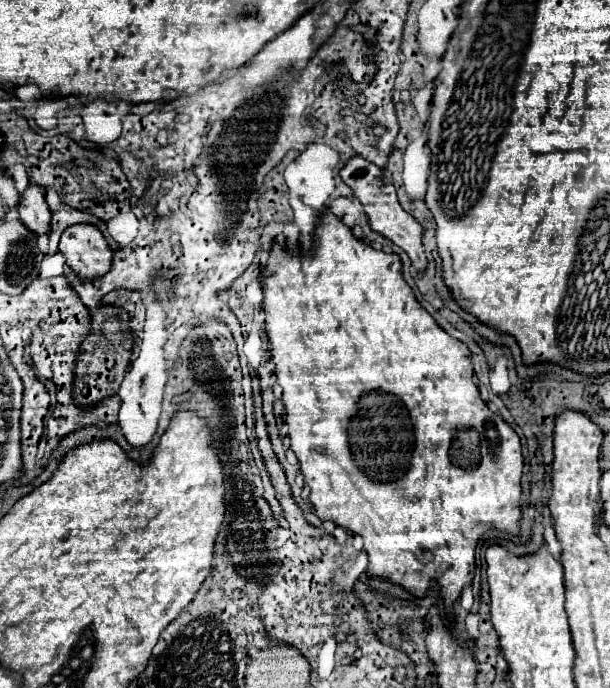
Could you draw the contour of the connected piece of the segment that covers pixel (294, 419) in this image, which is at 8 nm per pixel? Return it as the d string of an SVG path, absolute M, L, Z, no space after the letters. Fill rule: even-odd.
M326 212L322 216L322 220L318 222L318 228L316 228L316 234L314 234L316 242L314 242L314 248L308 250L308 252L298 252L296 256L290 256L286 252L286 248L280 248L280 246L272 246L270 250L270 256L268 256L268 264L266 264L266 270L272 272L270 278L260 278L262 282L262 290L264 290L264 312L266 312L266 334L272 342L272 362L276 364L276 378L278 378L278 384L282 386L282 402L284 402L284 408L286 408L286 422L288 422L288 436L292 440L292 450L300 462L300 470L304 474L304 480L306 480L306 486L310 488L310 502L314 504L314 510L316 510L316 516L320 520L330 520L334 522L336 526L344 528L348 534L356 534L356 536L362 536L364 538L364 550L368 554L368 576L370 578L382 578L382 580L388 580L392 584L398 584L402 586L404 590L408 590L410 594L414 594L416 598L424 598L428 594L428 590L432 588L432 580L436 580L438 588L440 588L440 596L444 600L444 606L446 606L446 614L450 616L452 612L452 604L460 598L460 592L472 584L472 576L468 576L472 570L474 570L474 548L478 546L478 542L484 538L484 534L488 530L500 530L500 532L506 532L506 534L512 534L512 536L520 536L520 520L522 520L522 486L520 486L520 478L522 478L522 468L524 468L524 458L522 458L522 450L520 450L520 438L516 436L516 432L498 416L494 414L486 402L480 398L480 392L474 384L474 370L472 370L472 362L470 362L470 350L466 344L462 344L460 340L448 336L438 324L436 320L418 304L412 288L404 282L402 278L402 262L396 254L386 254L386 252L376 252L372 246L366 246L362 240L356 240L352 230L348 226L344 226L332 212ZM468 430L474 430L478 432L478 438L480 438L480 444L478 446L452 446L452 442L458 438L458 432L468 432Z

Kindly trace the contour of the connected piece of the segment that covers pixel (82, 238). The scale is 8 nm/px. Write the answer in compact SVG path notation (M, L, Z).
M76 224L62 234L60 254L82 282L102 278L112 264L112 250L102 232L92 224Z

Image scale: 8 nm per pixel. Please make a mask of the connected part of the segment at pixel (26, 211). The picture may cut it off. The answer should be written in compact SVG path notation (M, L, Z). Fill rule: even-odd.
M30 184L28 190L24 192L24 196L20 198L18 204L18 214L20 214L20 222L34 234L48 234L50 230L50 218L52 212L44 200L44 192L40 186Z

